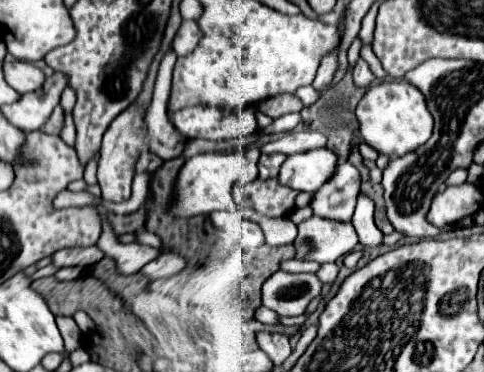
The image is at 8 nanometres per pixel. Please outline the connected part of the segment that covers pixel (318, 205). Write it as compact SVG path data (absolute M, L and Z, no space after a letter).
M349 162L339 164L333 172L333 178L329 178L329 182L325 182L325 186L313 194L309 204L313 214L341 222L349 220L359 196L359 184L361 178L357 168L353 168Z

